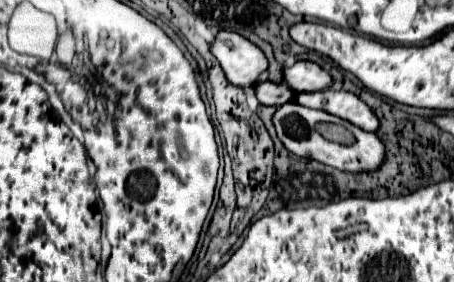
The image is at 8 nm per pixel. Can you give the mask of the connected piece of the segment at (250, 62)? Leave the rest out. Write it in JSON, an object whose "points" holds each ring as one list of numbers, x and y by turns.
{"points":[[220,30,210,44,210,52,220,62,226,78,236,86,254,86,260,80,260,74,268,68,268,60,258,46,254,46,244,36]]}

